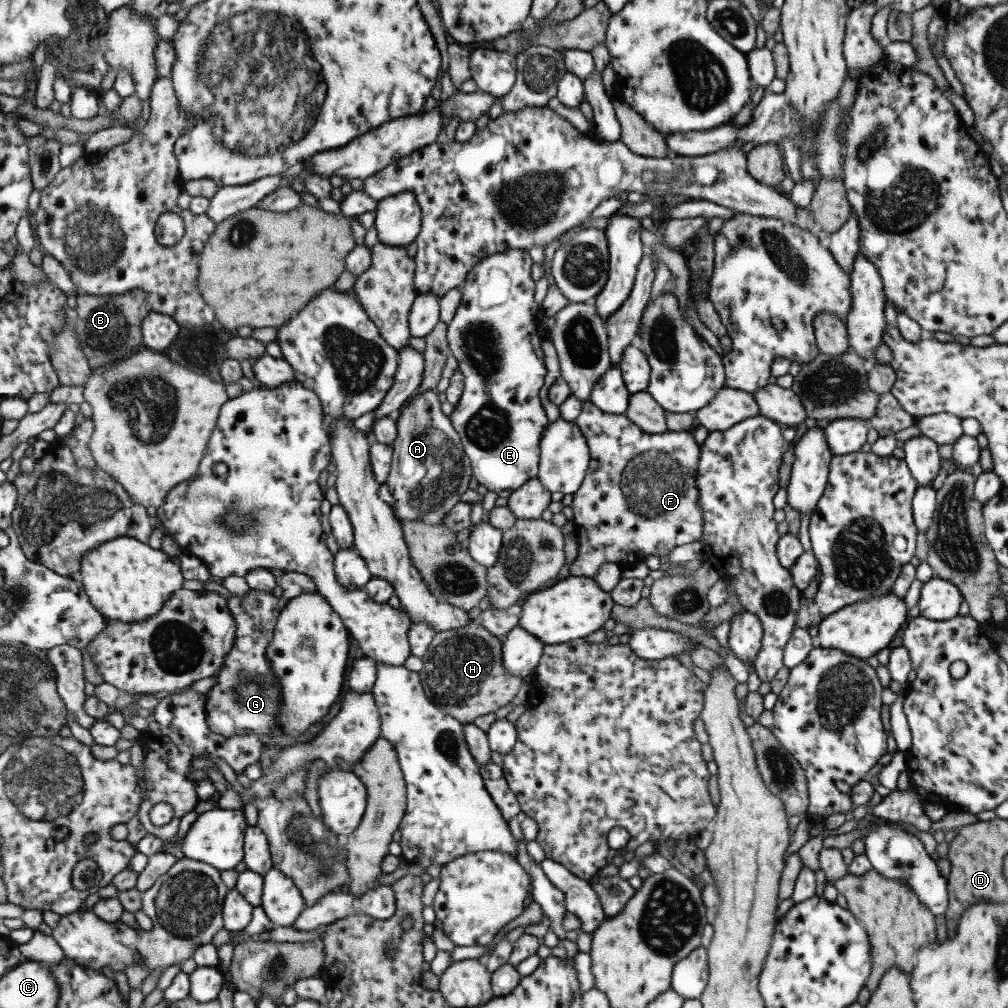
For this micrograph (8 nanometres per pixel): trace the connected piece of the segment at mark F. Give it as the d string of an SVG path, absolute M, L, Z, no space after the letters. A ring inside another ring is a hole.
M589 399L582 402L581 410L575 417L574 423L581 431L583 438L586 440L586 446L589 452L589 462L585 476L579 485L579 488L572 494L570 504L572 510L571 530L574 531L578 540L578 553L574 561L568 566L568 572L571 576L592 577L598 566L602 562L615 563L621 571L631 568L639 562L643 562L644 558L649 555L655 555L659 558L667 554L676 546L681 544L689 544L689 542L700 541L701 536L701 513L700 502L698 502L698 492L696 487L696 466L699 459L699 445L694 441L691 431L665 431L659 434L646 433L636 424L633 424L624 414L609 414L599 410L593 406Z

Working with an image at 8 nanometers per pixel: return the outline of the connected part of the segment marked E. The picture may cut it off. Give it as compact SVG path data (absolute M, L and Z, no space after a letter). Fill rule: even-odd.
M523 249L509 250L507 253L493 254L492 257L485 258L484 261L476 264L468 274L467 280L461 287L463 291L462 304L455 315L455 319L448 324L448 343L450 350L459 361L459 370L465 375L466 387L459 402L454 405L454 411L450 414L453 426L457 429L467 457L471 459L471 468L476 480L483 487L491 492L503 492L503 490L519 489L521 485L527 483L539 472L540 442L549 422L545 417L543 406L539 401L539 388L543 386L543 376L545 376L545 365L543 364L543 354L539 343L545 335L545 330L541 327L541 320L537 316L537 304L533 302L533 280L529 278L529 254Z

